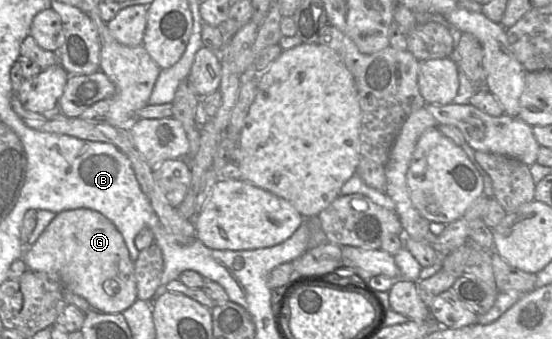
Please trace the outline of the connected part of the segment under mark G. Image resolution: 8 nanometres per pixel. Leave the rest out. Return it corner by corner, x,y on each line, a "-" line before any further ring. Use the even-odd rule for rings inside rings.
79,208
56,214
37,241
26,247
22,259
27,270
44,273
49,279
61,283
72,293
84,298
92,309
101,313
121,313
137,300
134,262
123,236
107,217
97,211

